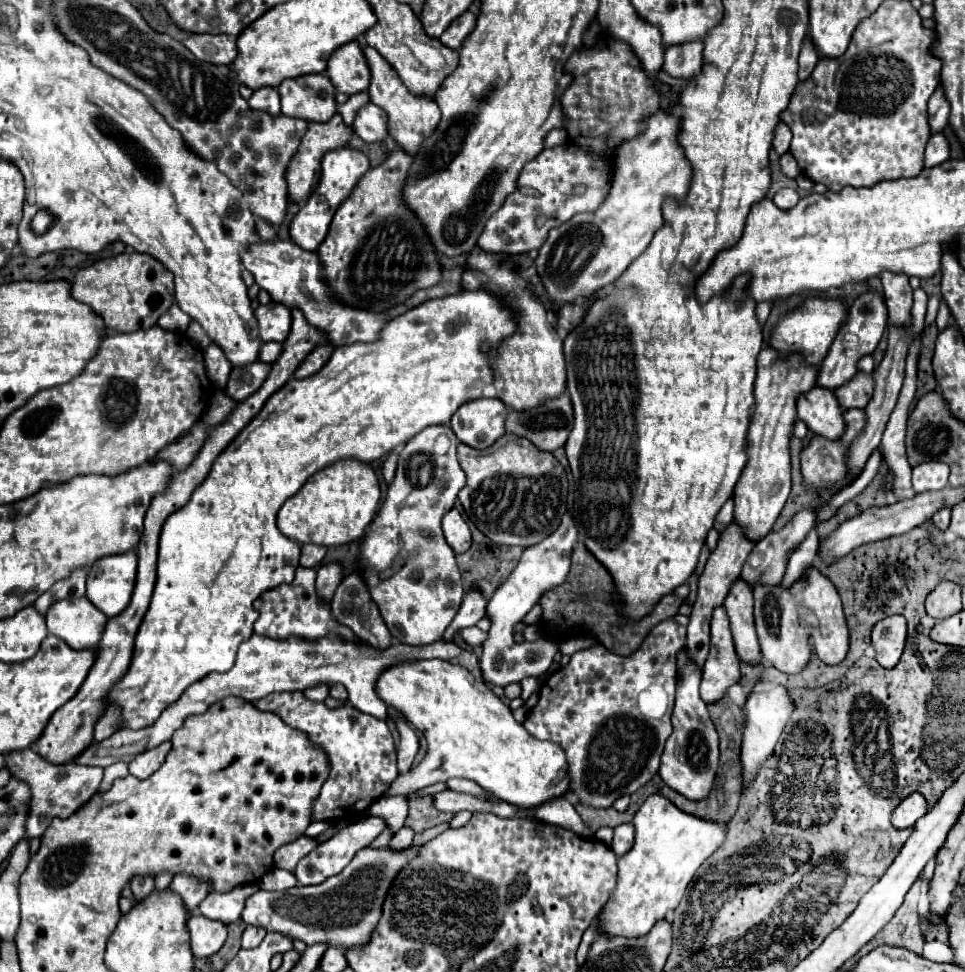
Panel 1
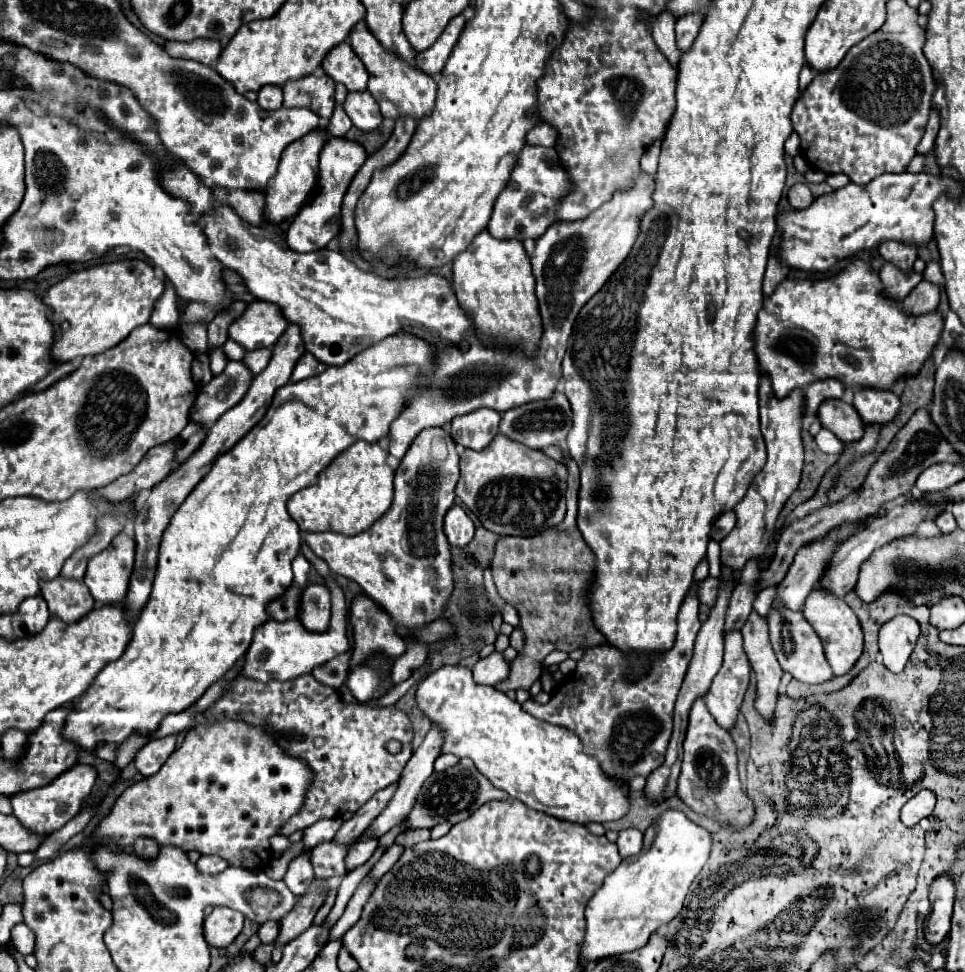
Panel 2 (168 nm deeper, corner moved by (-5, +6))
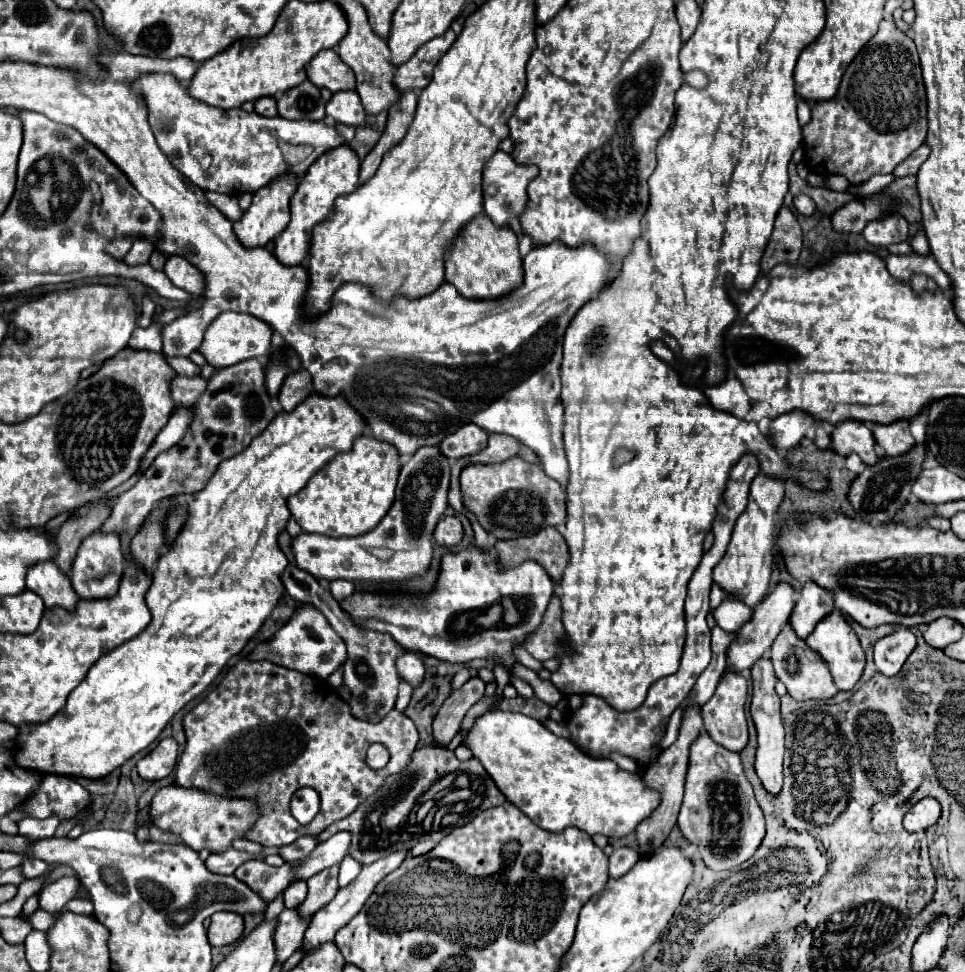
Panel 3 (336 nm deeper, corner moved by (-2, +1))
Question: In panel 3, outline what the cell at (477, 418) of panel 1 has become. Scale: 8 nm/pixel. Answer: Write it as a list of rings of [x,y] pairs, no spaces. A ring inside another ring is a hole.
[[[464,424],[454,434],[446,436],[440,442],[440,452],[446,458],[464,458],[480,452],[488,444],[488,432],[476,428],[476,424]]]

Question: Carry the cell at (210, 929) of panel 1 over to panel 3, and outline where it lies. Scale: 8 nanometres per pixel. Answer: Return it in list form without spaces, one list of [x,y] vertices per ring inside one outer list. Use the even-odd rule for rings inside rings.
[[[216,912],[212,914],[212,922],[208,928],[210,946],[228,946],[234,944],[244,930],[244,922],[240,914],[234,912]]]

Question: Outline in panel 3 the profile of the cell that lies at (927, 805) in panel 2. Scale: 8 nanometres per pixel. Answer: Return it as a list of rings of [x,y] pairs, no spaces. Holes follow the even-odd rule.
[[[922,798],[916,806],[912,806],[904,816],[904,828],[908,832],[920,832],[928,826],[936,824],[940,818],[940,804],[936,798]]]

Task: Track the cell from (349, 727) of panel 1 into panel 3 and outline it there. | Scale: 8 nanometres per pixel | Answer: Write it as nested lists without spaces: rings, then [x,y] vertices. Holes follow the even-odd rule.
[[[240,660],[236,666],[232,666],[222,682],[214,686],[210,694],[186,714],[184,732],[188,744],[182,752],[174,782],[182,786],[188,784],[204,788],[222,796],[254,798],[262,808],[262,816],[246,834],[246,838],[264,846],[286,846],[302,834],[320,834],[332,822],[346,818],[368,796],[372,796],[372,792],[376,792],[376,788],[380,788],[388,776],[402,772],[408,766],[418,744],[416,726],[404,712],[392,708],[392,712],[388,712],[388,716],[376,724],[356,720],[348,708],[348,702],[336,694],[336,688],[328,680],[276,666],[270,660]],[[374,742],[386,744],[390,752],[390,762],[382,770],[372,770],[366,764],[366,750]],[[304,786],[314,788],[320,796],[320,812],[306,826],[298,824],[290,812],[290,800],[294,792]]]

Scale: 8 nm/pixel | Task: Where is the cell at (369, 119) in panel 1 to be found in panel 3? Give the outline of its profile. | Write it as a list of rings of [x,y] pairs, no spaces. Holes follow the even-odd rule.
[[[354,90],[336,92],[332,96],[332,100],[326,104],[326,116],[334,118],[336,122],[354,126],[354,128],[366,124],[364,106],[360,104],[360,96],[356,96]]]

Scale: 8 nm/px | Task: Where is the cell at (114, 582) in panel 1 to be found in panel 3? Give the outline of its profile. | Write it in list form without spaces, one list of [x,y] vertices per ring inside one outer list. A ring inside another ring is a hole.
[[[94,532],[88,538],[82,540],[78,554],[72,564],[72,586],[78,596],[82,598],[112,598],[118,592],[118,584],[124,574],[124,552],[122,552],[122,540],[116,534],[102,534]]]

